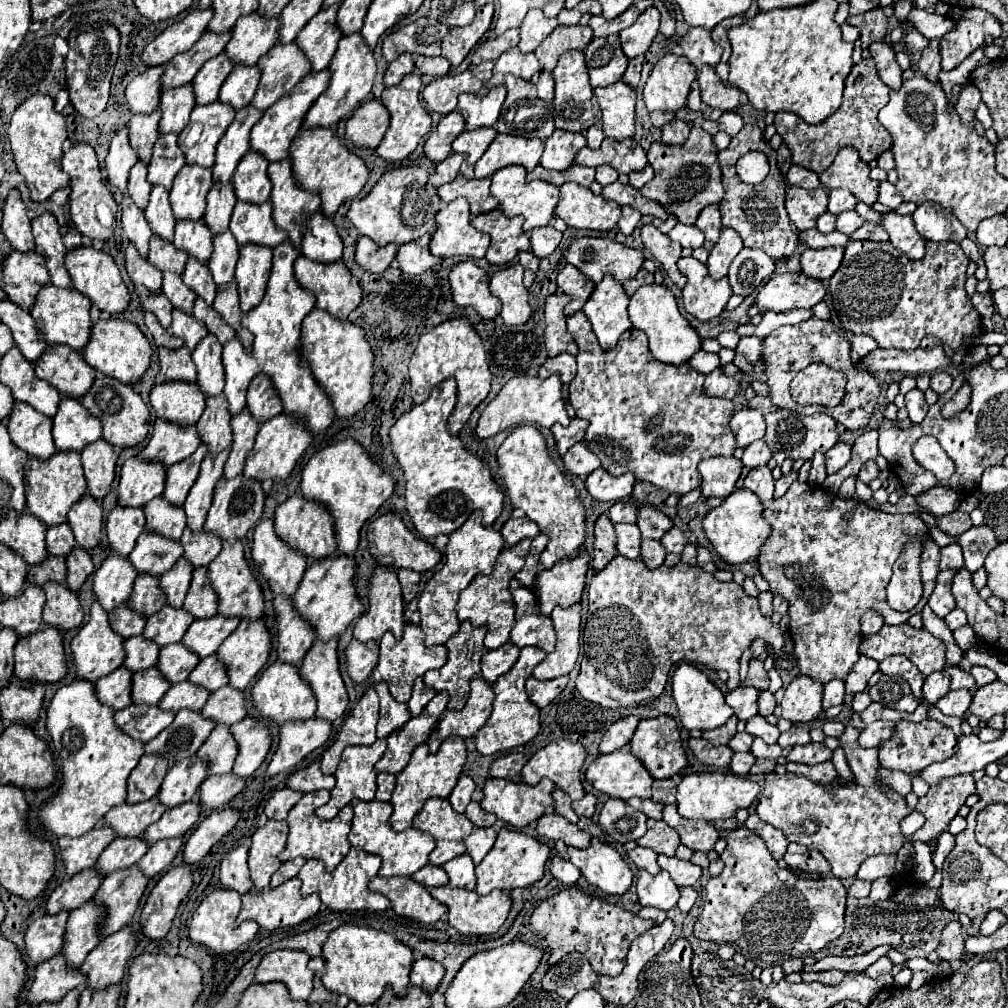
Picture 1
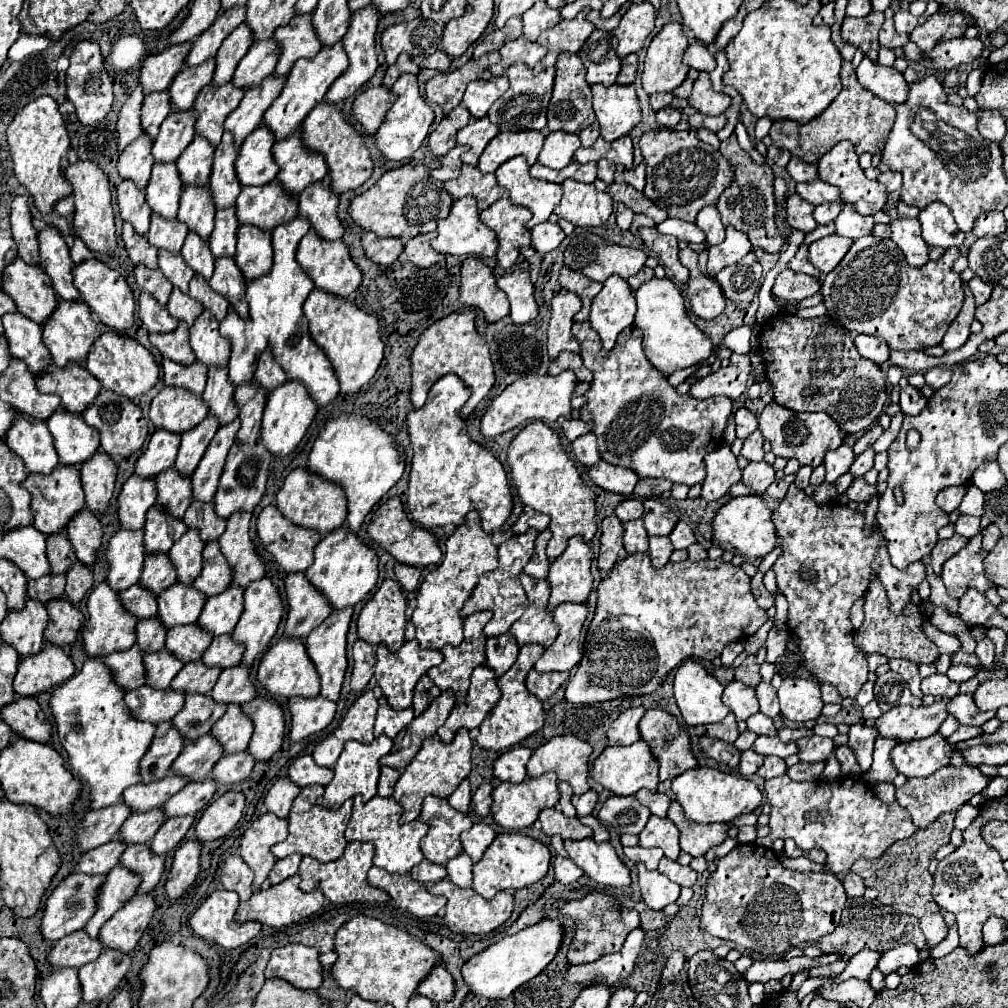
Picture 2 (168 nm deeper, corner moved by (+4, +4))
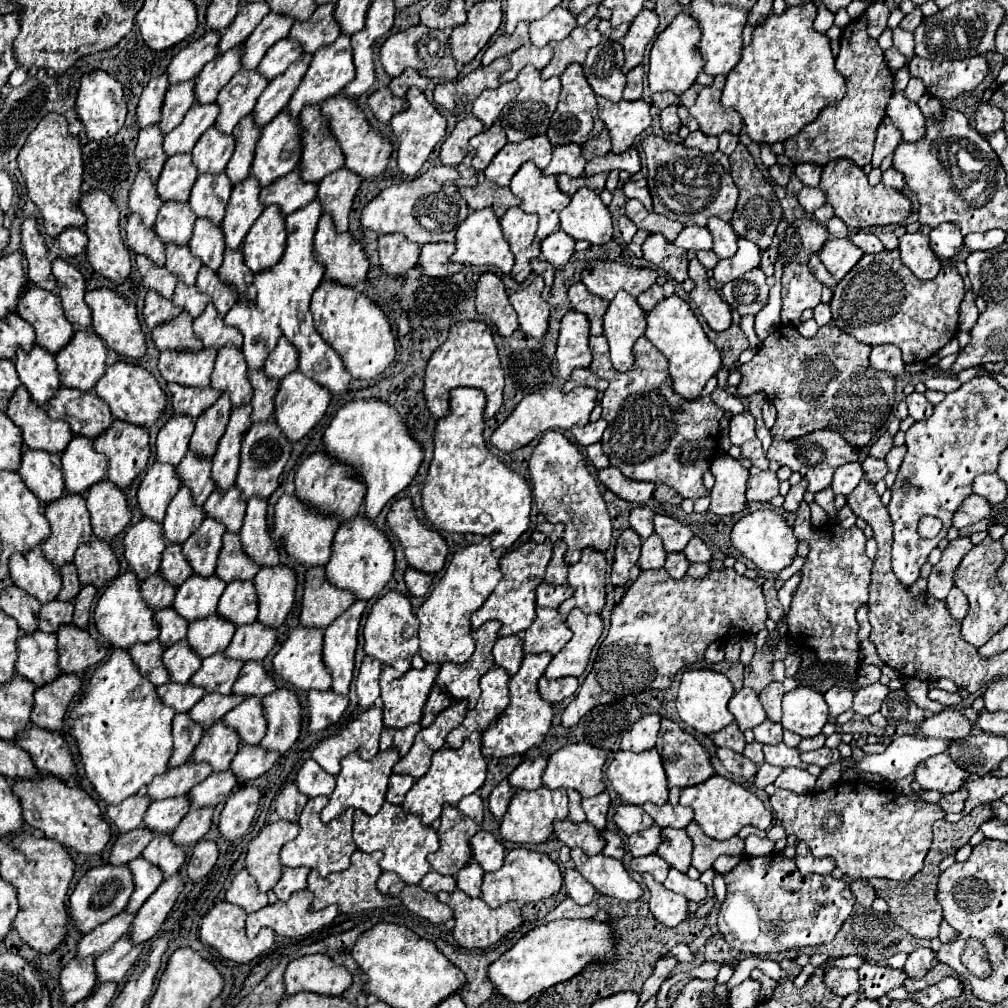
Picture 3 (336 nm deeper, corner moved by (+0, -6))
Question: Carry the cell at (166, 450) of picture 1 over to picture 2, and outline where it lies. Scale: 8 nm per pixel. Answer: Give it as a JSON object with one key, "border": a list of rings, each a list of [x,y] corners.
{"border":[[[182,388],[162,390],[150,406],[150,420],[156,428],[164,428],[172,434],[184,434],[200,424],[208,414],[202,396],[194,396]]]}

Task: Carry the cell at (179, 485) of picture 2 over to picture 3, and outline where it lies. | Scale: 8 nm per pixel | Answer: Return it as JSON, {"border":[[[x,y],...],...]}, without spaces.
{"border":[[[188,450],[184,454],[184,460],[178,464],[178,474],[184,486],[188,486],[192,490],[194,496],[194,504],[202,506],[206,502],[206,498],[210,496],[210,492],[216,488],[214,480],[212,480],[212,468],[210,468],[212,460],[200,460],[200,456],[196,456],[192,450]]]}

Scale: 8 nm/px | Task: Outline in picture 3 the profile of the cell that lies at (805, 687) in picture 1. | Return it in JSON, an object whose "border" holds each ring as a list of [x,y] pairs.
{"border":[[[798,686],[782,698],[782,726],[802,738],[812,738],[822,732],[828,720],[824,696],[810,686]]]}

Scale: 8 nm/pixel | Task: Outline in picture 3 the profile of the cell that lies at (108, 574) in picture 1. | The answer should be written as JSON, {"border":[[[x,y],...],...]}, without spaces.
{"border":[[[142,518],[124,536],[124,556],[140,580],[160,568],[160,554],[166,548],[164,540],[160,540],[160,528],[160,522]]]}

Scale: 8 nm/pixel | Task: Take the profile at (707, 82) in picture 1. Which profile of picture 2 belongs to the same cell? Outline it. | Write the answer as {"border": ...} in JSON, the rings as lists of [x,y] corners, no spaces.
{"border":[[[700,72],[700,76],[694,82],[694,90],[688,98],[688,104],[702,114],[714,116],[714,114],[726,112],[726,108],[732,104],[732,98],[722,94],[722,92],[716,92],[712,88],[708,72]]]}

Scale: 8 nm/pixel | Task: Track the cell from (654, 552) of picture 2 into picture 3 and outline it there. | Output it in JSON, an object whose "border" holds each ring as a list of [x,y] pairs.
{"border":[[[672,552],[672,554],[668,554],[664,568],[672,578],[684,578],[688,566],[690,566],[690,562],[686,560],[686,556],[682,552]]]}

